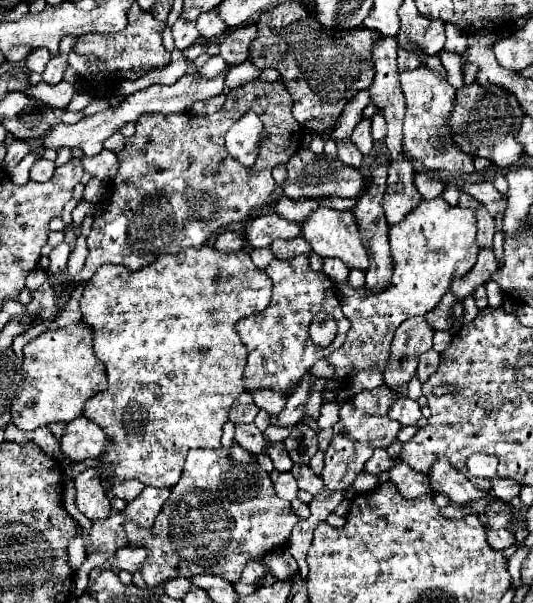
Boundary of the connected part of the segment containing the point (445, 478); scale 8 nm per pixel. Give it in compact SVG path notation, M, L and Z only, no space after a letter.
M437 458L437 462L433 462L433 466L429 470L429 482L431 482L433 492L447 494L457 504L463 504L469 500L479 500L485 496L493 496L493 492L483 494L477 486L473 486L465 478L465 474L453 470L453 466L449 466L449 462L445 462L443 458Z

